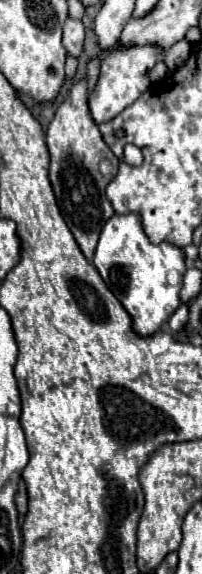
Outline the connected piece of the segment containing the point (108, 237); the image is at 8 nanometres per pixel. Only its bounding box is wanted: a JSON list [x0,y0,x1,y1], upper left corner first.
[94,213,186,335]

